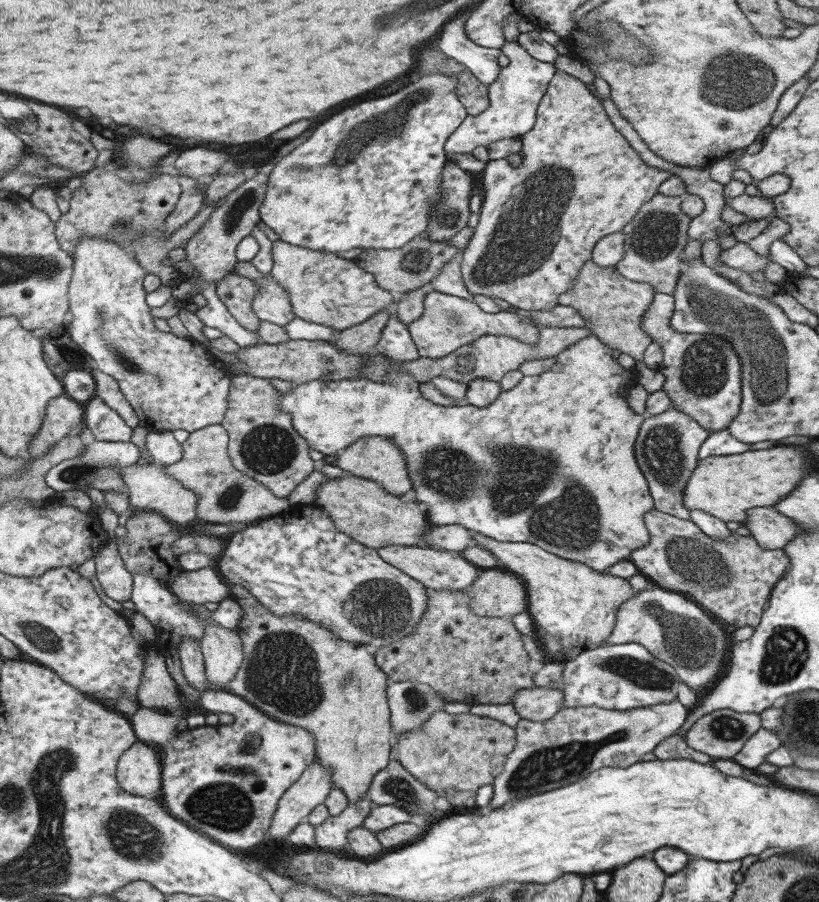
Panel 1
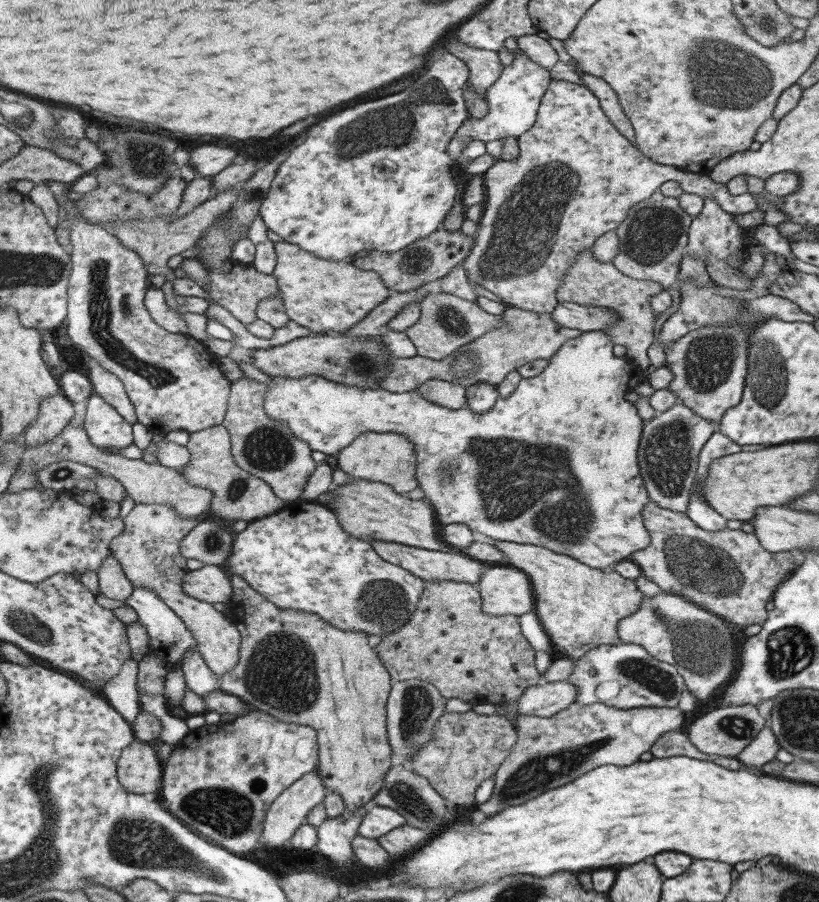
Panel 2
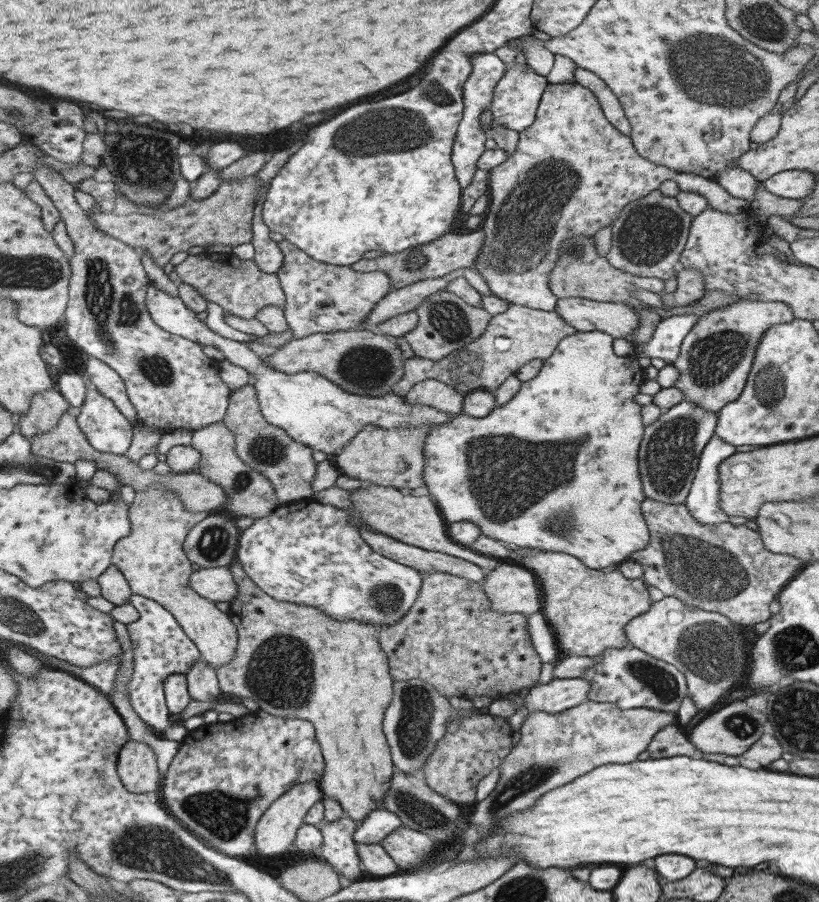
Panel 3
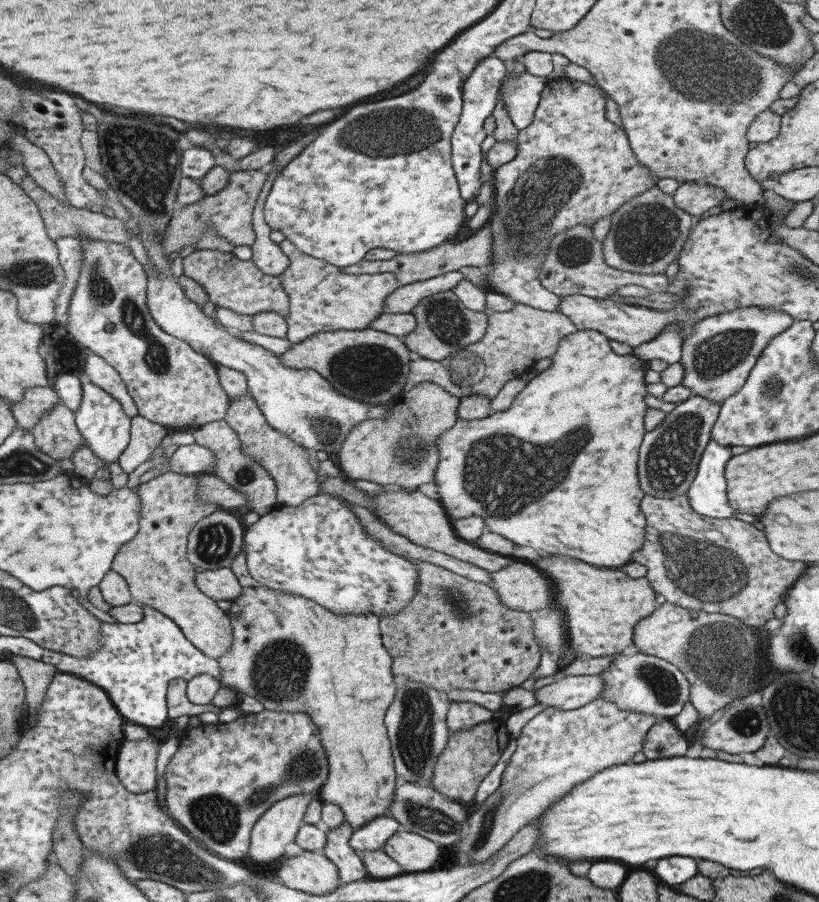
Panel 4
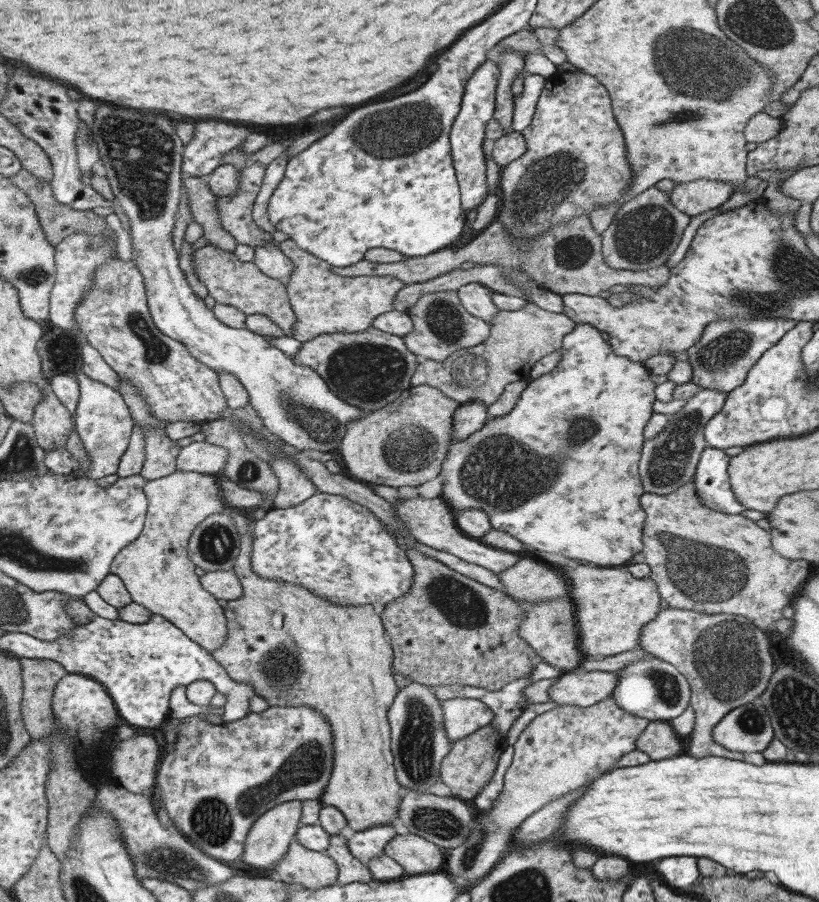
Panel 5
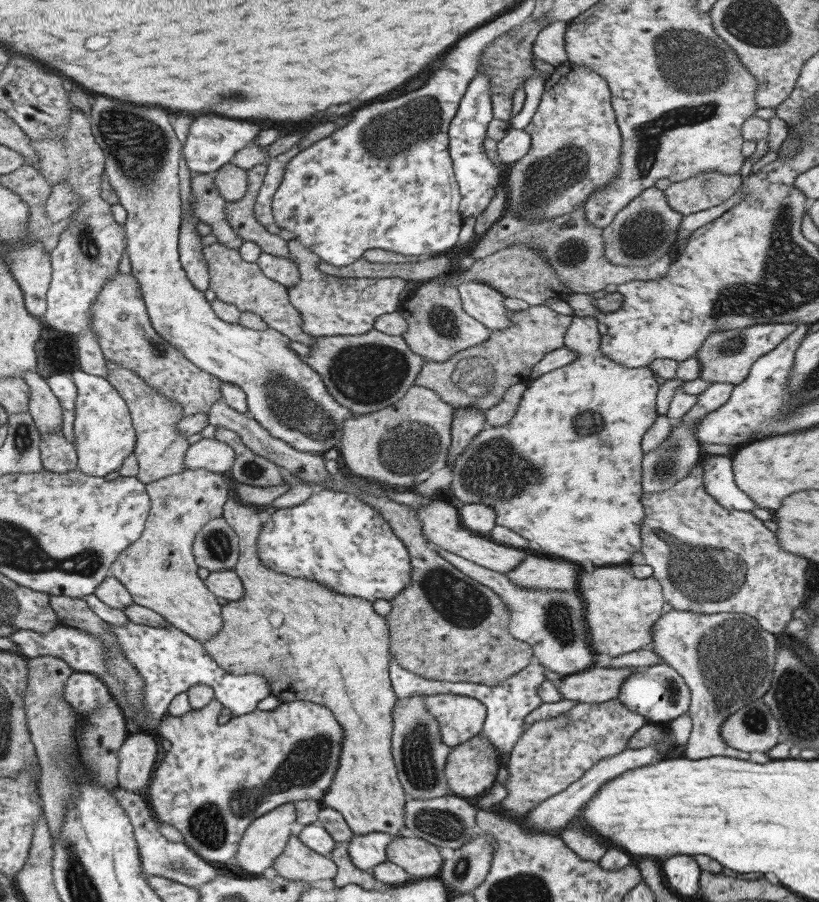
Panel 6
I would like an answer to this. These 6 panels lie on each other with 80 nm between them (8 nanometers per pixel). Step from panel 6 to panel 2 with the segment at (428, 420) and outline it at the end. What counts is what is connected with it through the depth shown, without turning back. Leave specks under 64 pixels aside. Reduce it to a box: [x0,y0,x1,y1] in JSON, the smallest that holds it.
[337,379,465,494]

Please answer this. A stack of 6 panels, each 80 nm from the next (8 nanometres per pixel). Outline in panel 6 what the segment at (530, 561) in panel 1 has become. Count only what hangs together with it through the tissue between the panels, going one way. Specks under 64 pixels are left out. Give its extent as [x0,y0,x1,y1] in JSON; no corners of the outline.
[575,565,663,657]

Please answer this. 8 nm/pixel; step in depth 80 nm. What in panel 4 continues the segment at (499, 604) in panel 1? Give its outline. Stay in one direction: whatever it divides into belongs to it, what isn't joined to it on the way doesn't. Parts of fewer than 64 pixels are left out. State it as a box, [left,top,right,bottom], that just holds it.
[489,560,552,613]

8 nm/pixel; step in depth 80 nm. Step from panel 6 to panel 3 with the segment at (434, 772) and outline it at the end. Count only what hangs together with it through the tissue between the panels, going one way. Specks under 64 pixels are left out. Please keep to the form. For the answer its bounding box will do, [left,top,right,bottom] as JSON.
[382,678,450,780]

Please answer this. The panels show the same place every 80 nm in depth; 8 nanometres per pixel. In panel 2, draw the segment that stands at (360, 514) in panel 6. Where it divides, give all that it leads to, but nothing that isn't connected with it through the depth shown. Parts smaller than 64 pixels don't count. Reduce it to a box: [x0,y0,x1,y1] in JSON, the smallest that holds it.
[223,500,424,637]

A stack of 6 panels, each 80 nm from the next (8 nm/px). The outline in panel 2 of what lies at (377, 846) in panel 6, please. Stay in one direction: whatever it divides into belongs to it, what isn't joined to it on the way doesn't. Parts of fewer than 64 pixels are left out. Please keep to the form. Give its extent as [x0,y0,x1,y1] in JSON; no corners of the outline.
[357,805,405,839]

